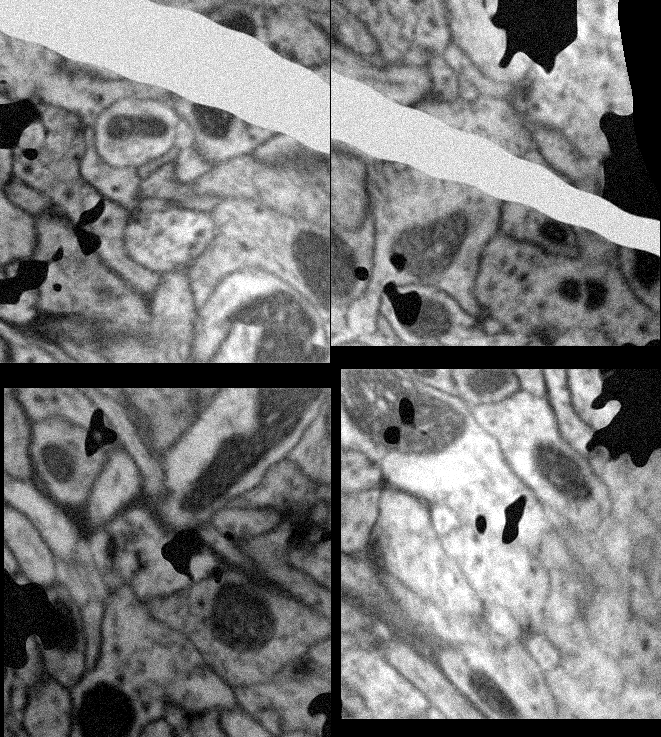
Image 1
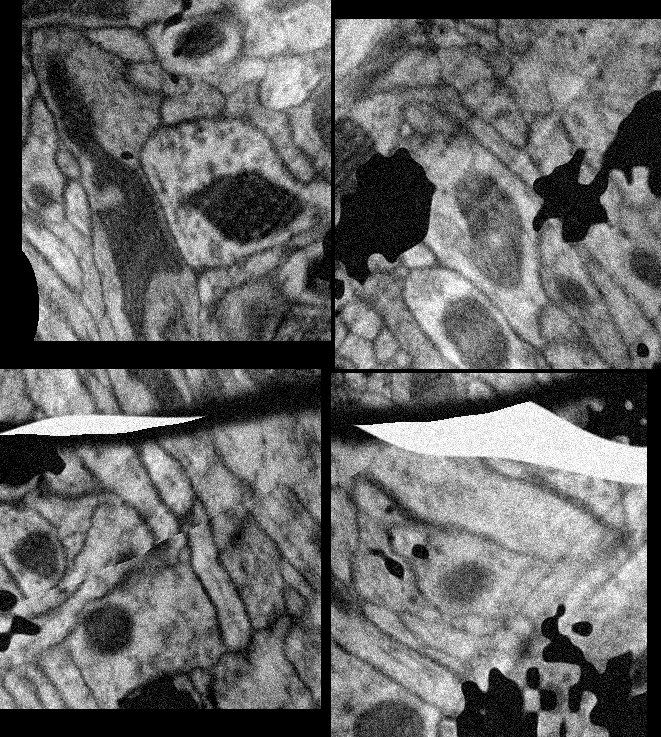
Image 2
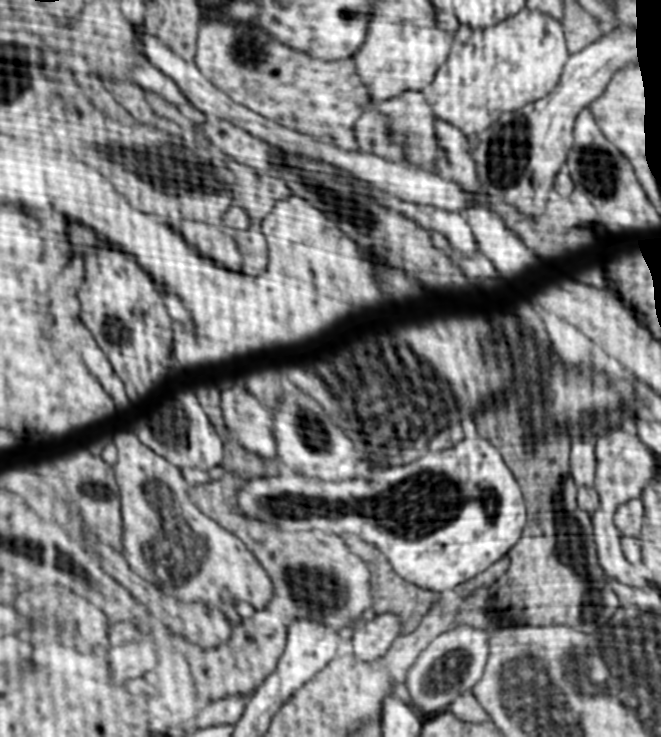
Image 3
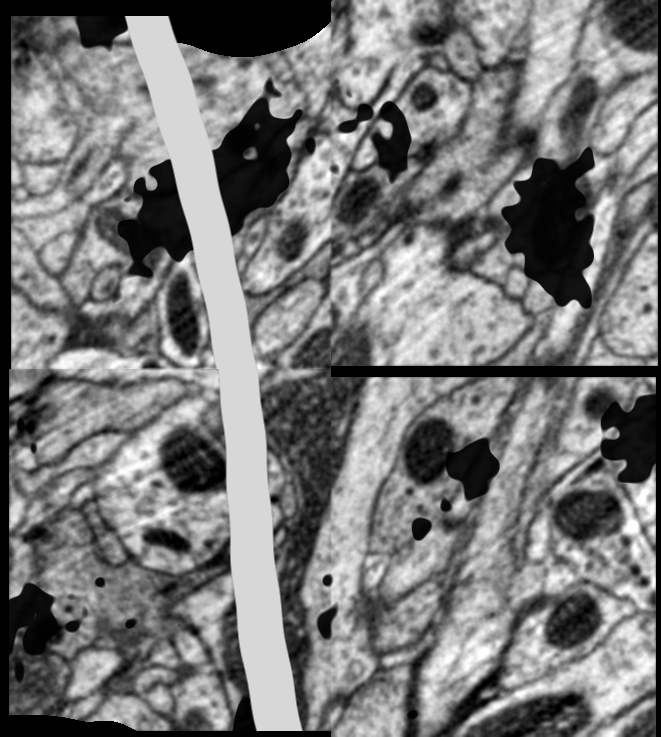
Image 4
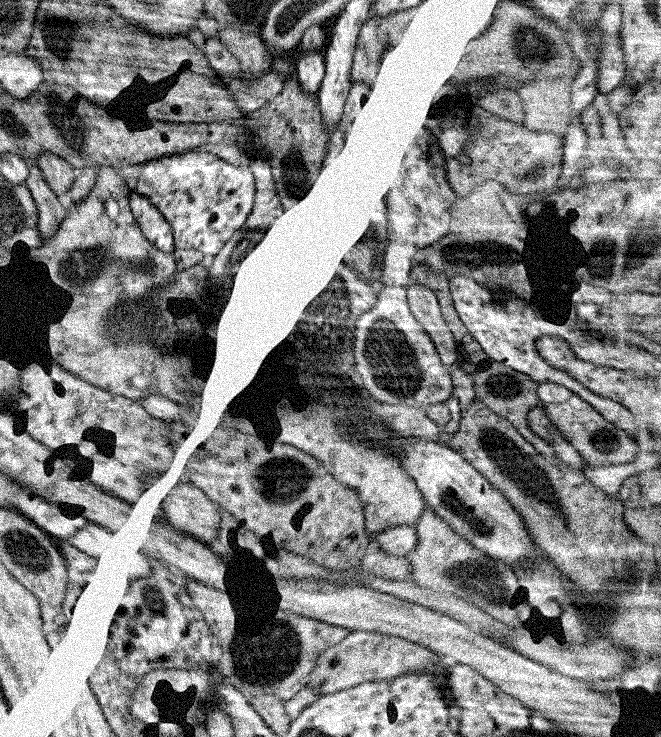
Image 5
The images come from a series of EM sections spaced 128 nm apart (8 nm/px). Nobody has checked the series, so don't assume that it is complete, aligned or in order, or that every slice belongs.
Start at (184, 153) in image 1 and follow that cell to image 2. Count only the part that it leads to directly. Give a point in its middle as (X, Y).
(287, 83)

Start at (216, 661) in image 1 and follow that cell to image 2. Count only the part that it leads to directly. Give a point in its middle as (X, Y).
(254, 564)

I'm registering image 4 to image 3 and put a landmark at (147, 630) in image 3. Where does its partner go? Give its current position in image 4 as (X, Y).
(62, 211)

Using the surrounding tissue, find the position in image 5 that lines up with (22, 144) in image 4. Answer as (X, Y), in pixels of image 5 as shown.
(635, 109)

